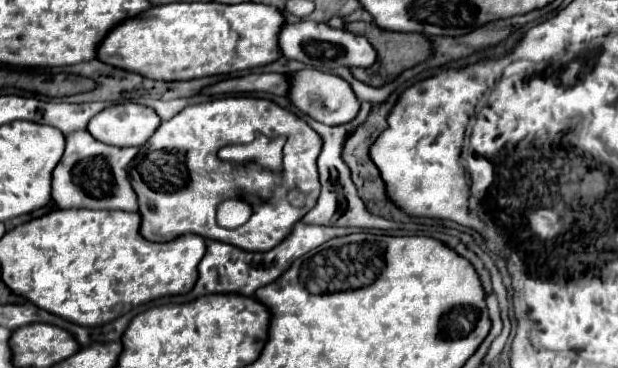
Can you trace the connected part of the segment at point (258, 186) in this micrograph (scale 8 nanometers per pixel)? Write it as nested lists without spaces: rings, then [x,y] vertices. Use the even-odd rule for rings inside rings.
[[[225,95],[188,106],[172,120],[162,122],[154,132],[154,138],[150,138],[130,162],[128,174],[142,214],[140,232],[146,240],[154,242],[170,242],[182,234],[194,232],[204,238],[218,238],[242,246],[242,250],[266,252],[282,242],[292,232],[294,224],[316,206],[320,196],[316,158],[320,150],[322,138],[314,134],[304,120],[272,100]],[[256,132],[262,132],[264,136],[286,136],[281,173],[270,172],[256,164],[235,165],[216,156],[224,146],[252,142]],[[238,193],[255,194],[264,202],[253,206],[252,216],[246,224],[234,230],[218,226],[218,204]]]

